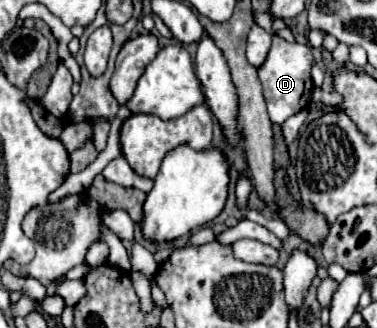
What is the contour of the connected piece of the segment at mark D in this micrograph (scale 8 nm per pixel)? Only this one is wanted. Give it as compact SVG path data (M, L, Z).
M272 34L272 48L264 64L258 68L258 78L264 86L268 114L274 120L274 124L284 124L286 118L300 112L302 108L308 108L314 90L314 84L310 80L310 66L312 66L312 52L306 44L298 44L298 42L290 44L278 34Z

